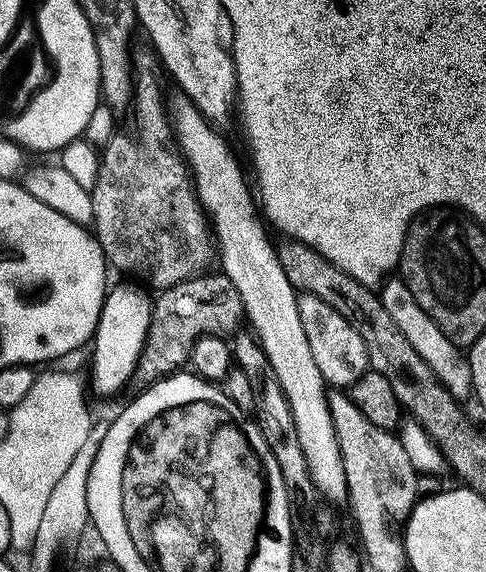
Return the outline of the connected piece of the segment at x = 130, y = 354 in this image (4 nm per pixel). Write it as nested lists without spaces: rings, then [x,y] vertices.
[[[115,287],[105,298],[105,305],[102,308],[101,321],[98,324],[95,339],[92,341],[93,348],[93,380],[91,376],[91,388],[101,396],[113,396],[125,388],[125,383],[133,376],[133,371],[138,371],[141,363],[141,354],[145,350],[145,343],[151,330],[153,321],[154,297],[144,287],[141,288],[117,288]]]

